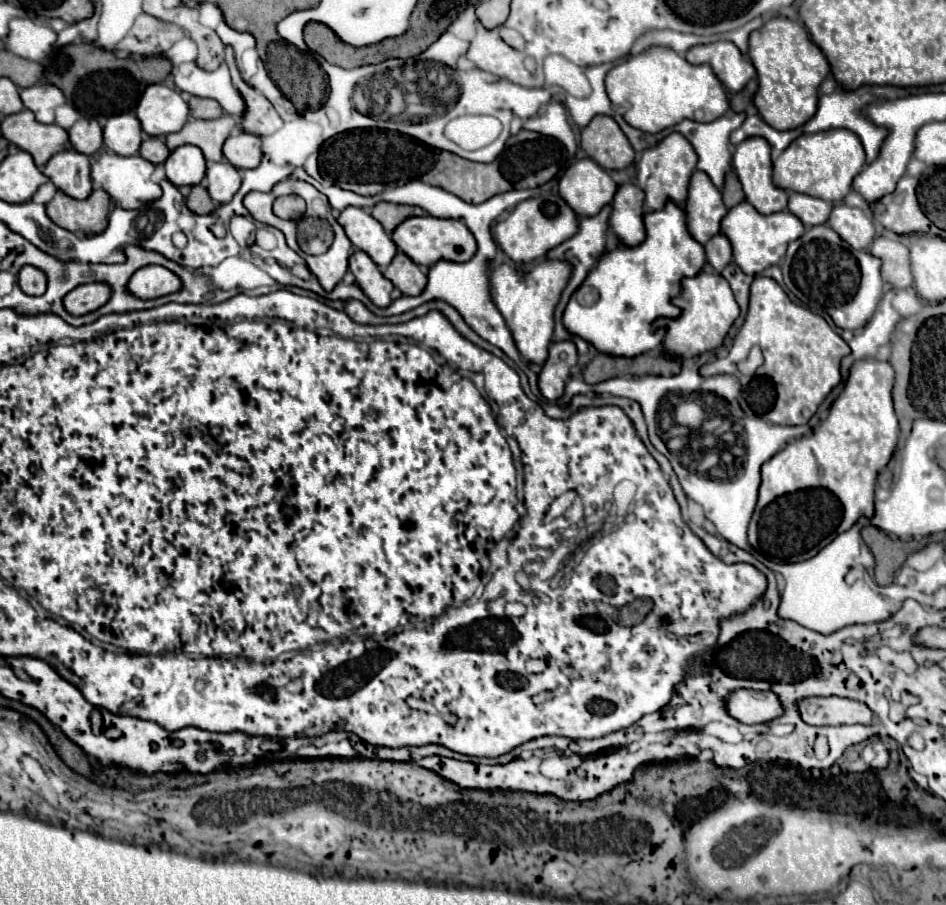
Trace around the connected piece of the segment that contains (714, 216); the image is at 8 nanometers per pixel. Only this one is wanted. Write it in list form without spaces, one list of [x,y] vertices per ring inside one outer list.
[[[700,170],[692,174],[684,212],[688,230],[696,242],[706,244],[720,232],[720,220],[728,210],[722,202],[722,194],[712,186],[712,182],[708,182],[708,174],[700,174]]]

